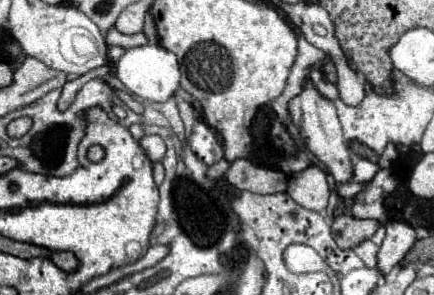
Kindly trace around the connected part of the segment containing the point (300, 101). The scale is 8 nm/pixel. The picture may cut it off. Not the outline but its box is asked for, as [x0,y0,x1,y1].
[288,80,354,184]

